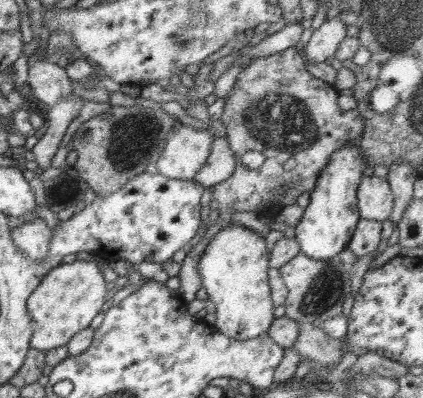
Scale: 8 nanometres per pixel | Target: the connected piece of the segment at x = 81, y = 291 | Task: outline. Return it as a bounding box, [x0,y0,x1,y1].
[26,259,106,353]

